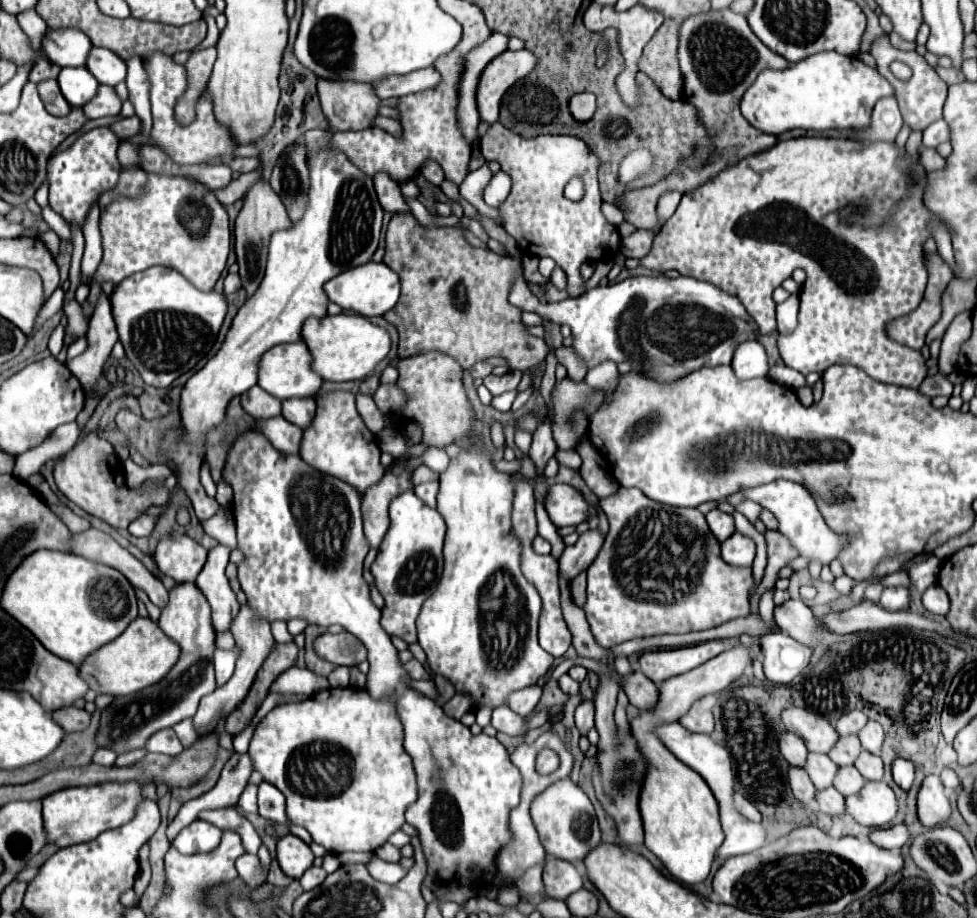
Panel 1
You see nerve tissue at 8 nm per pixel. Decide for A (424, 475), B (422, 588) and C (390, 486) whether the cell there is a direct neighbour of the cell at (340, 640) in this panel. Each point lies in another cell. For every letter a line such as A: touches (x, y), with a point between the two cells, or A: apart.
A: apart
B: apart
C: apart

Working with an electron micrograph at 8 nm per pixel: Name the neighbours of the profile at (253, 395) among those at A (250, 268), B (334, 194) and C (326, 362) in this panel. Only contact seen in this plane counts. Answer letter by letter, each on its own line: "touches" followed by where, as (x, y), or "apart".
A: apart
B: touches (248, 389)
C: apart

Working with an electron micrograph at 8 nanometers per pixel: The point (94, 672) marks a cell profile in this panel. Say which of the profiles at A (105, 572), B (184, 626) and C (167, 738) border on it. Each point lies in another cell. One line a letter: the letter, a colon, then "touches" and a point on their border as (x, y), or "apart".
A: touches (108, 642)
B: touches (167, 673)
C: apart

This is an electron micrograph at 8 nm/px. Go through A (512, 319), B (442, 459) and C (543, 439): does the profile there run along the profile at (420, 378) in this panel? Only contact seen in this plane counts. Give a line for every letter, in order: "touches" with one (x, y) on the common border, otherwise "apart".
A: touches (436, 352)
B: touches (435, 446)
C: apart

